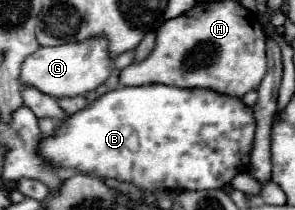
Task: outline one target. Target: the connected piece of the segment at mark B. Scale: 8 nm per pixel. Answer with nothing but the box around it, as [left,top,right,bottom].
[41,85,255,191]

